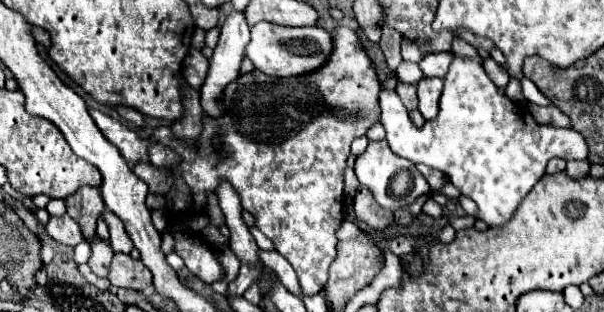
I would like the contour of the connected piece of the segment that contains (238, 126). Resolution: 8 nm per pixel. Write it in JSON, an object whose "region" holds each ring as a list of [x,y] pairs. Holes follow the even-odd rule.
{"region":[[[335,27],[331,31],[333,51],[325,65],[315,71],[295,75],[289,79],[275,79],[257,69],[251,73],[239,75],[233,83],[229,83],[219,97],[225,113],[217,119],[203,115],[203,131],[195,143],[187,143],[173,135],[173,131],[165,125],[155,127],[153,135],[141,137],[133,129],[125,127],[117,119],[91,109],[95,125],[101,133],[119,149],[121,157],[129,163],[149,161],[149,147],[161,143],[181,155],[181,163],[171,167],[171,173],[183,177],[183,181],[191,189],[191,209],[201,213],[207,205],[207,195],[215,193],[219,183],[227,179],[233,189],[241,197],[241,205],[255,217],[255,227],[273,241],[275,251],[281,253],[295,269],[301,293],[315,295],[323,291],[329,265],[335,259],[335,247],[339,243],[335,231],[343,223],[343,169],[347,167],[349,147],[353,139],[363,137],[371,125],[375,125],[375,101],[379,99],[379,79],[373,69],[373,61],[369,59],[361,37],[351,27]],[[219,137],[221,143],[213,145],[213,139]]]}

